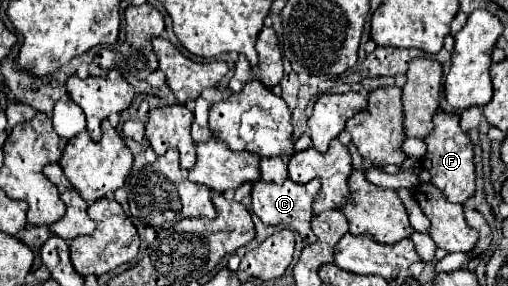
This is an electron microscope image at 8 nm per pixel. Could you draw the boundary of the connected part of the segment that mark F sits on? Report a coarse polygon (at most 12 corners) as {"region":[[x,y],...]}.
{"region":[[439,111],[423,169],[453,203],[475,193],[473,145],[455,113]]}

